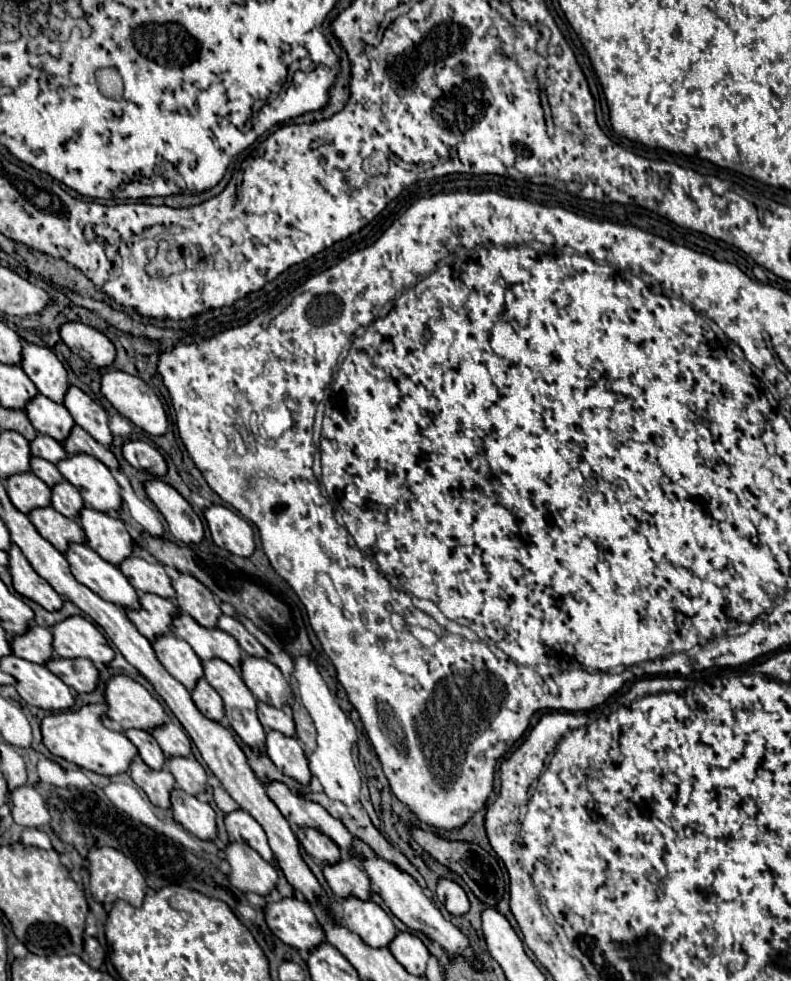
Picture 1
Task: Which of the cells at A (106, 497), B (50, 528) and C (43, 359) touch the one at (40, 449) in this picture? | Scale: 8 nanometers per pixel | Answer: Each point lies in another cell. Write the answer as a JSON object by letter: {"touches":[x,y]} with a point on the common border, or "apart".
{"A":{"touches":[61,459]},"B":"apart","C":"apart"}

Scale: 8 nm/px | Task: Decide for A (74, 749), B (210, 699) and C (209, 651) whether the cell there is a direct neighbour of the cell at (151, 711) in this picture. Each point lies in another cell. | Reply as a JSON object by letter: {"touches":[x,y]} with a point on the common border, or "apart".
{"A":{"touches":[105,725]},"B":"apart","C":"apart"}

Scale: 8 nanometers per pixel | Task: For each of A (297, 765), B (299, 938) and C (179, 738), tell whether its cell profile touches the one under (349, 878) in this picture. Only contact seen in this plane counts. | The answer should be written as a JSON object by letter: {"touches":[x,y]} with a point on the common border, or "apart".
{"A":"apart","B":"apart","C":"apart"}

